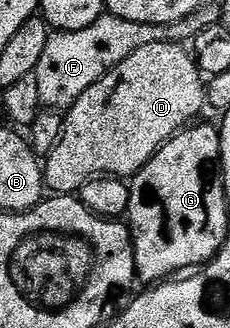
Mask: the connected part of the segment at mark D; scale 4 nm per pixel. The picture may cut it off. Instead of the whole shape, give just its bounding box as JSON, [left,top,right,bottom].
[43,42,206,195]

